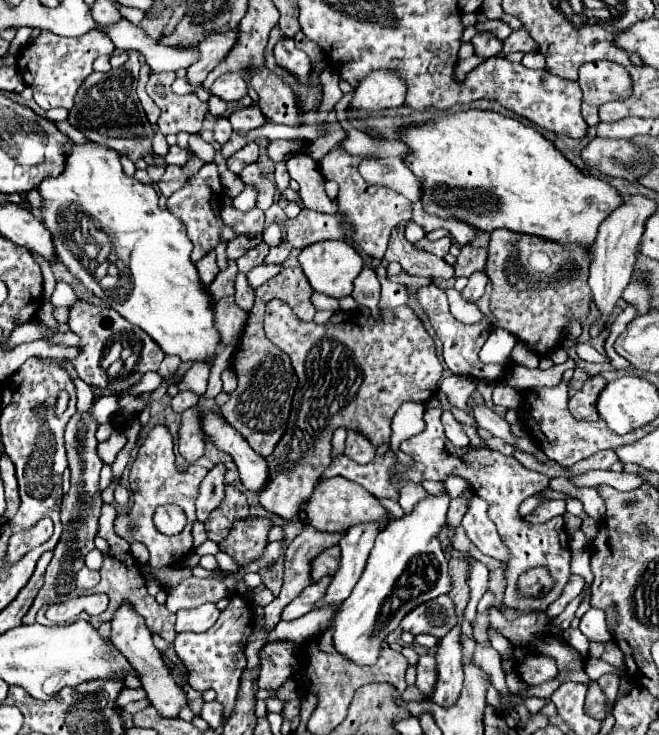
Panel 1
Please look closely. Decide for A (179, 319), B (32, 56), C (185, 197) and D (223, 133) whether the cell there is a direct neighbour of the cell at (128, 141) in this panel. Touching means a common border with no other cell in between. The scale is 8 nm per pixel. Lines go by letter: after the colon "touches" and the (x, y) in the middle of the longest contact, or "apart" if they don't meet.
A: touches (106, 146)
B: touches (77, 90)
C: apart
D: apart

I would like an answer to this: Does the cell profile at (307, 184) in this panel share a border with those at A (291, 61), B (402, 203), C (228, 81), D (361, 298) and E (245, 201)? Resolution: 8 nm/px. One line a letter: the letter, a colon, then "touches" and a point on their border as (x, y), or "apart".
A: apart
B: touches (320, 172)
C: apart
D: apart
E: apart

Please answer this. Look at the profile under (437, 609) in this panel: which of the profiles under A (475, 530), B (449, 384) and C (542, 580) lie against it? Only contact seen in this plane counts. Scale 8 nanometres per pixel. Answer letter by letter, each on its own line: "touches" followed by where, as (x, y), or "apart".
A: apart
B: apart
C: apart

